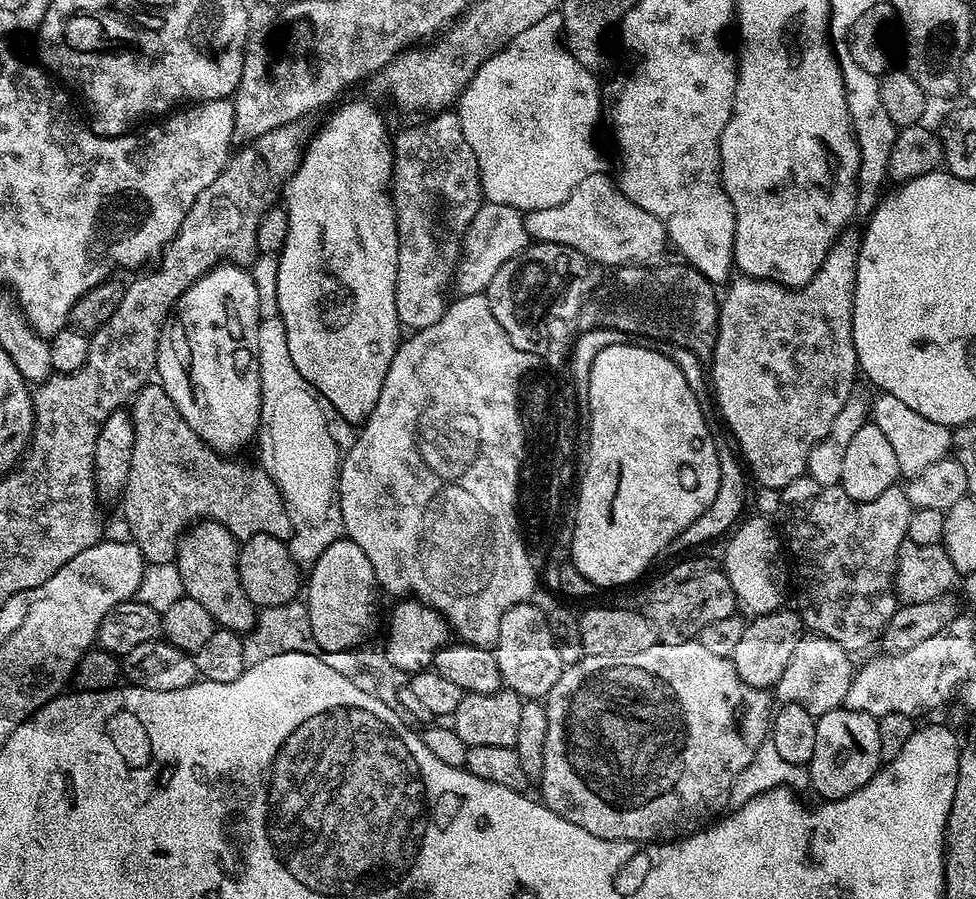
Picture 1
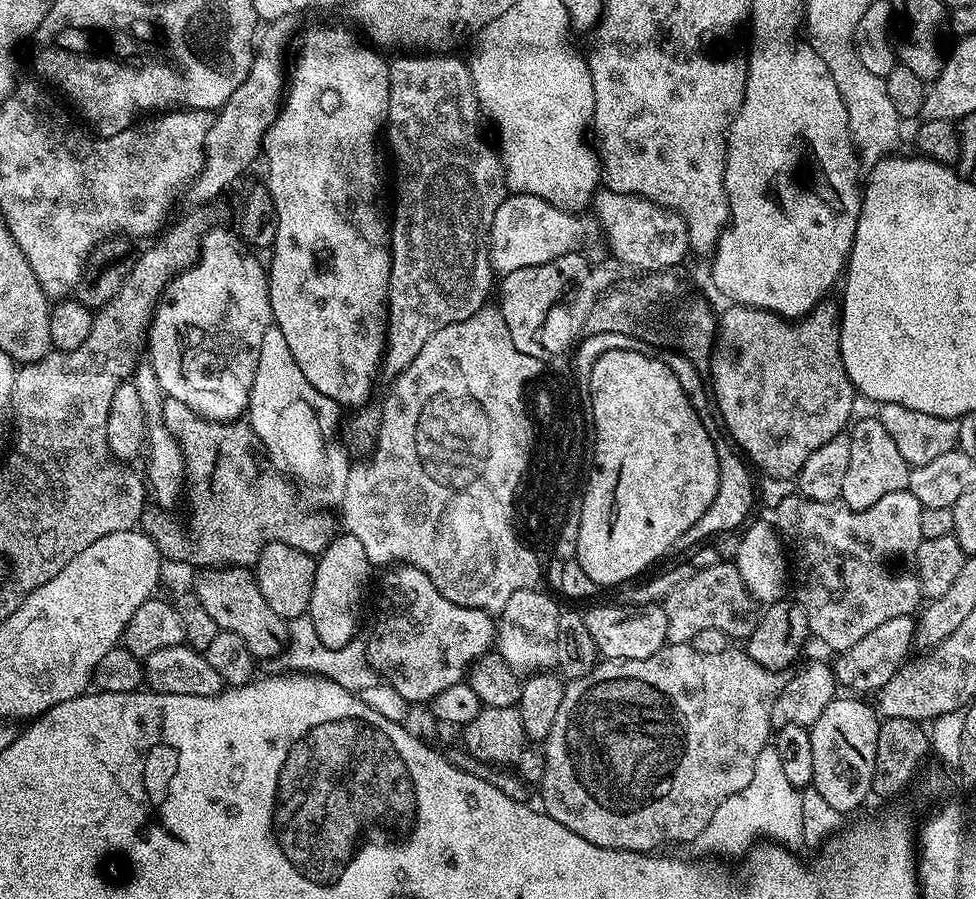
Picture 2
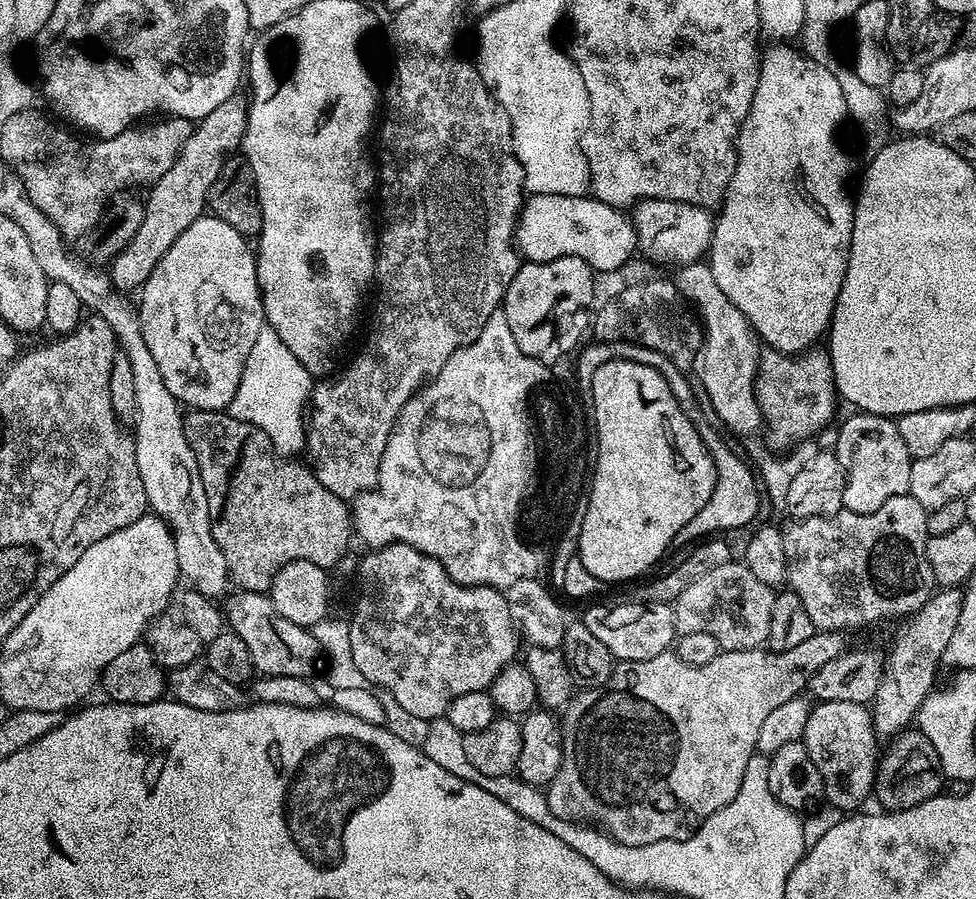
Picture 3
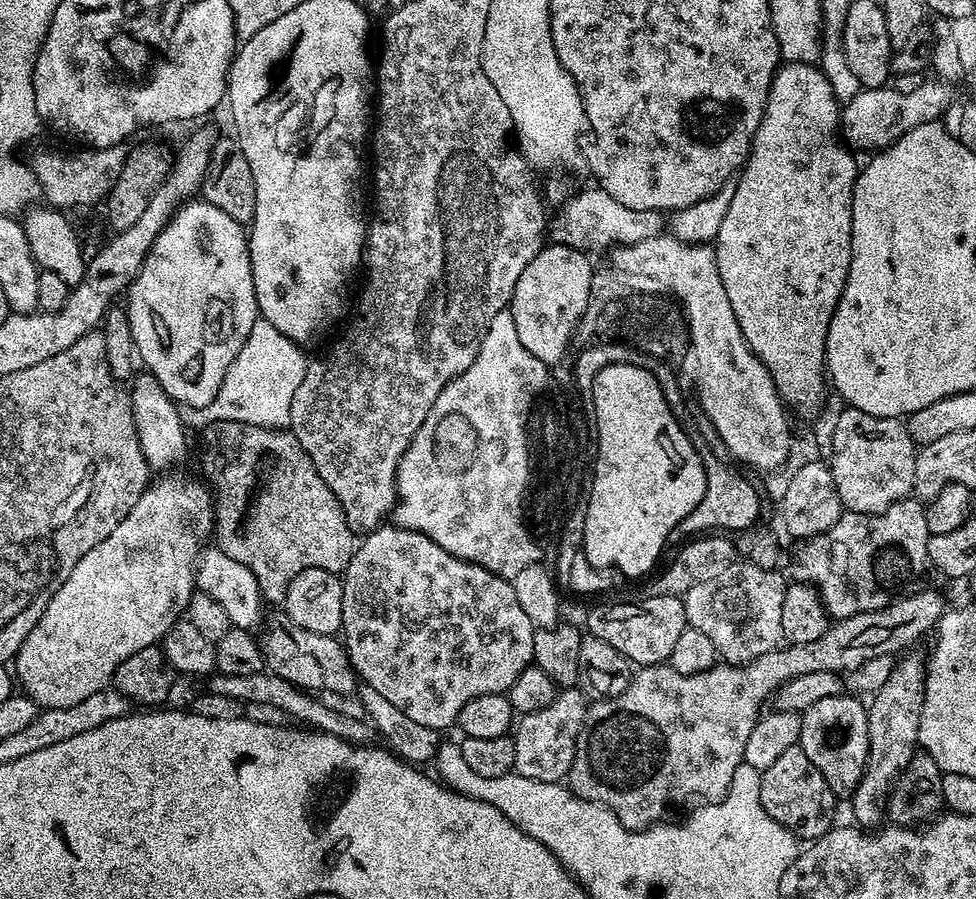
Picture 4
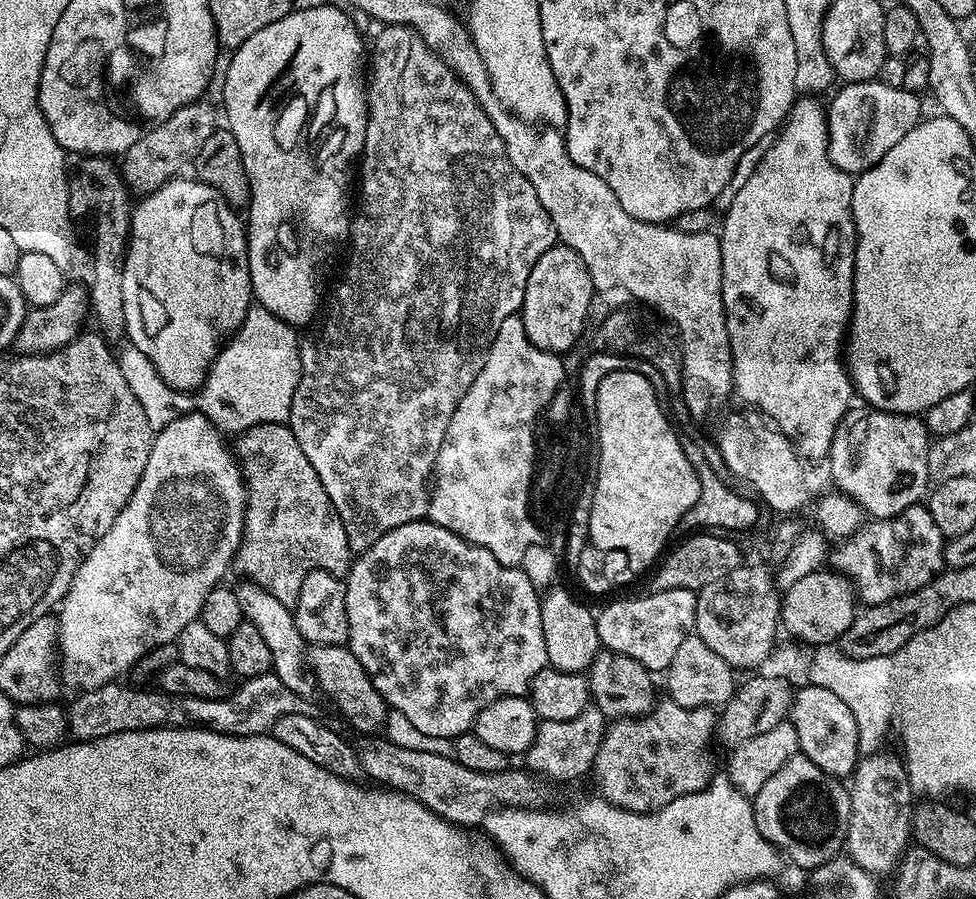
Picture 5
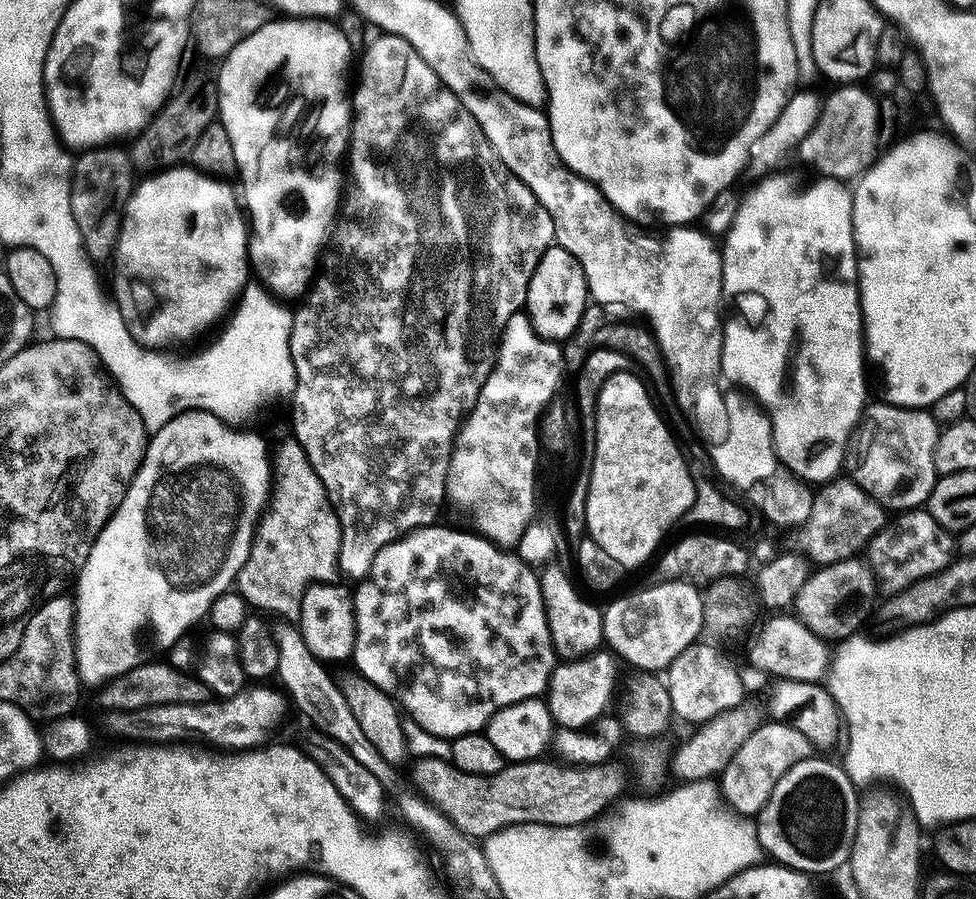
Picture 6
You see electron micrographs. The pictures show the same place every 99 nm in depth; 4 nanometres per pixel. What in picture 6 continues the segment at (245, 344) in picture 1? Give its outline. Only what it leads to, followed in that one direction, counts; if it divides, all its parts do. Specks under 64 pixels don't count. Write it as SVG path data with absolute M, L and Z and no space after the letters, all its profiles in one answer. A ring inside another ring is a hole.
M173 166L163 170L153 171L151 174L145 176L148 177L141 184L139 181L133 187L132 197L128 199L124 207L124 217L120 223L120 232L116 236L116 243L114 245L114 259L111 261L111 264L113 264L112 288L110 284L110 292L133 338L146 348L160 350L165 347L164 343L167 340L188 340L191 336L198 335L199 332L210 327L220 315L223 317L229 311L230 305L239 297L245 284L249 283L250 280L250 261L248 259L250 228L246 223L246 216L242 211L242 204L238 199L237 189L235 192L228 185L228 182L217 178L215 175L191 166Z

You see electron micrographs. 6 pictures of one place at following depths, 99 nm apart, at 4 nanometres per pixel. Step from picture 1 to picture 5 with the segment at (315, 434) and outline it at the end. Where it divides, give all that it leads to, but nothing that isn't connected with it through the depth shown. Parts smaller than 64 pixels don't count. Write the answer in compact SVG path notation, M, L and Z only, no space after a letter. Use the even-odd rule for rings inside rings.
M259 306L249 308L244 325L217 352L216 361L208 369L204 385L198 389L195 395L178 392L175 388L171 388L160 377L158 370L154 370L150 358L146 358L146 354L142 354L137 348L124 346L124 349L119 349L118 359L122 378L126 378L130 390L134 390L134 398L138 398L138 402L142 402L142 410L146 410L146 418L153 430L166 427L169 420L175 420L178 414L191 412L193 409L200 412L207 420L212 421L224 434L229 434L228 432L239 434L259 424L283 424L287 421L292 409L294 390L300 381L300 346L297 329L282 322L274 314L270 314Z

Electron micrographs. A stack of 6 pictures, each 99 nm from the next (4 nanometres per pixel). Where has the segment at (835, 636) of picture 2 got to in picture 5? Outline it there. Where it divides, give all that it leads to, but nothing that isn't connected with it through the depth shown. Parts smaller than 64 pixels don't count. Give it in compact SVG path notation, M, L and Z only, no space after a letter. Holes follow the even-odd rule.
M918 503L907 508L902 514L891 516L889 520L869 519L860 525L852 536L839 541L831 549L830 564L835 571L851 582L859 603L864 606L890 602L908 592L916 592L926 586L939 572L945 571L944 546L946 537L938 530L934 518L930 518L927 507Z

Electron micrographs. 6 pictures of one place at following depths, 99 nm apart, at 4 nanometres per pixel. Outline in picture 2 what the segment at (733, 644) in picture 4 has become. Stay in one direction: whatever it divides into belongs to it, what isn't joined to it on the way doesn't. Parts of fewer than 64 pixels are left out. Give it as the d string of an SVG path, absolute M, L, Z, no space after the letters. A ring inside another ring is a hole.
M732 562L698 568L694 578L686 578L682 586L664 597L662 607L666 614L668 644L689 643L698 634L702 634L702 630L722 630L733 641L744 642L752 635L761 614L757 600L746 588L742 574Z

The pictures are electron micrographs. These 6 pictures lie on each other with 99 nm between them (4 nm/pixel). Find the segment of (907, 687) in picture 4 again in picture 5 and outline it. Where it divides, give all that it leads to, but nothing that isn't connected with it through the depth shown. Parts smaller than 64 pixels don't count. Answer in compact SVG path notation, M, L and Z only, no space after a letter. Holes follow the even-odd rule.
M880 750L861 757L848 786L851 816L845 851L856 865L875 876L893 873L901 856L907 851L911 841L914 807L912 784L903 759L899 755L883 752Z

